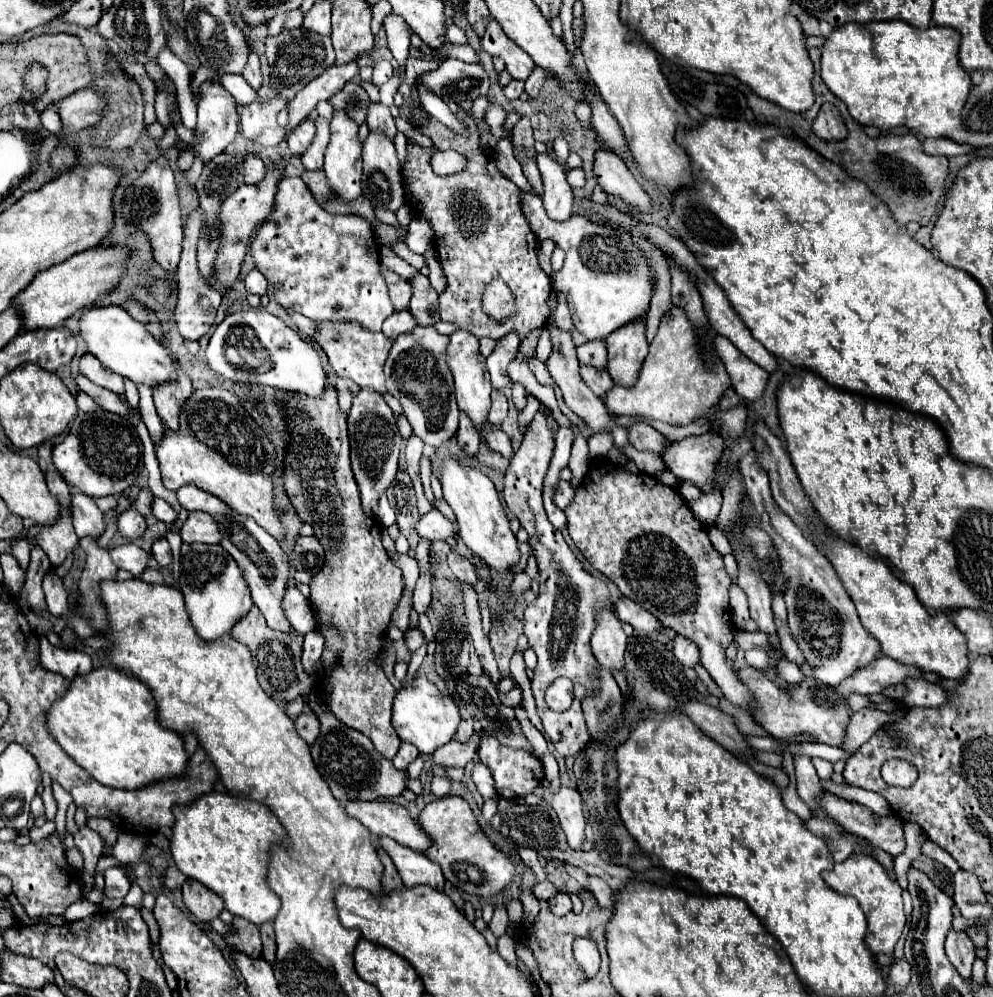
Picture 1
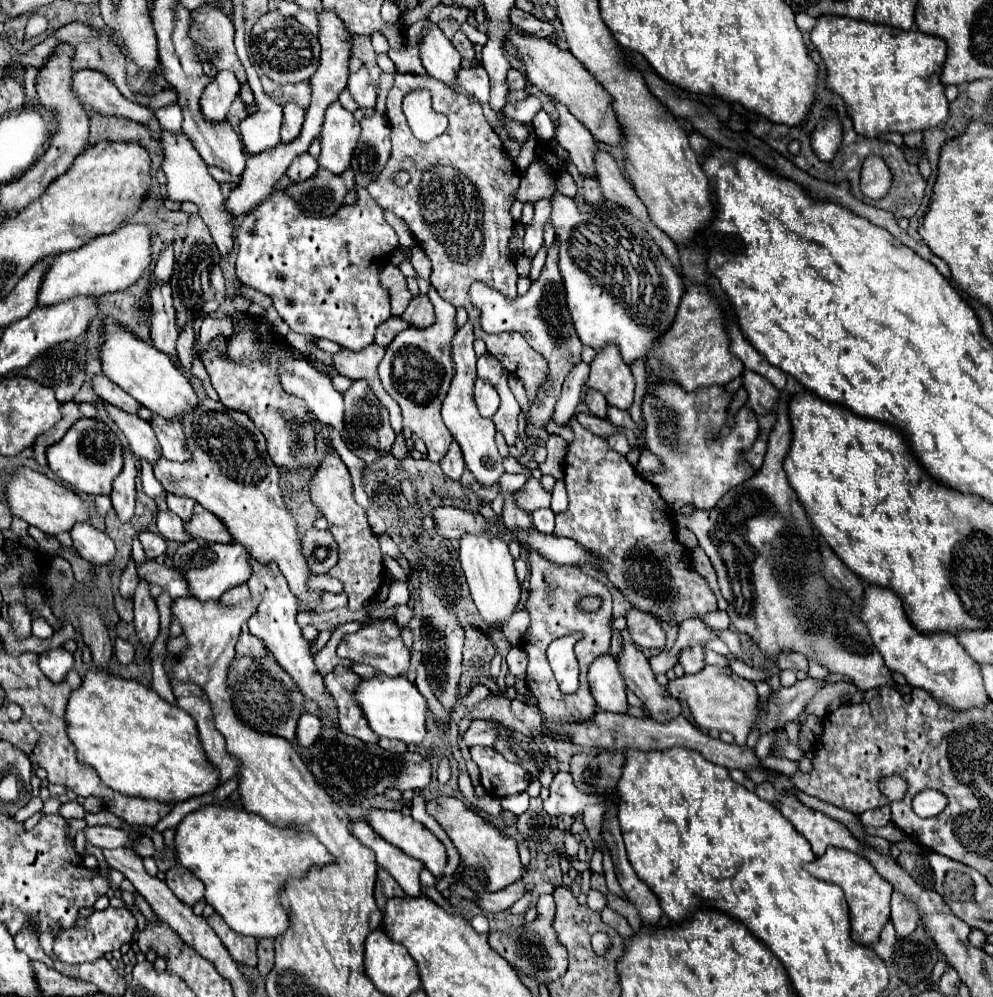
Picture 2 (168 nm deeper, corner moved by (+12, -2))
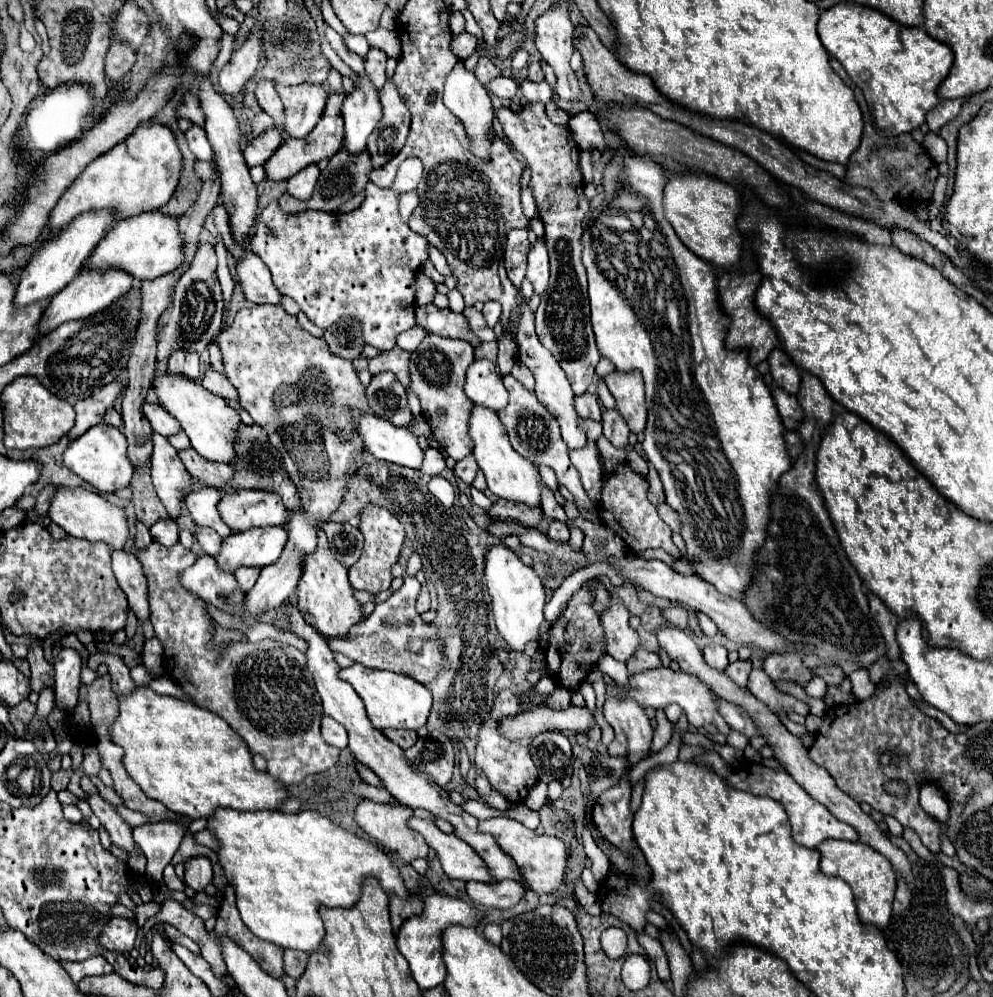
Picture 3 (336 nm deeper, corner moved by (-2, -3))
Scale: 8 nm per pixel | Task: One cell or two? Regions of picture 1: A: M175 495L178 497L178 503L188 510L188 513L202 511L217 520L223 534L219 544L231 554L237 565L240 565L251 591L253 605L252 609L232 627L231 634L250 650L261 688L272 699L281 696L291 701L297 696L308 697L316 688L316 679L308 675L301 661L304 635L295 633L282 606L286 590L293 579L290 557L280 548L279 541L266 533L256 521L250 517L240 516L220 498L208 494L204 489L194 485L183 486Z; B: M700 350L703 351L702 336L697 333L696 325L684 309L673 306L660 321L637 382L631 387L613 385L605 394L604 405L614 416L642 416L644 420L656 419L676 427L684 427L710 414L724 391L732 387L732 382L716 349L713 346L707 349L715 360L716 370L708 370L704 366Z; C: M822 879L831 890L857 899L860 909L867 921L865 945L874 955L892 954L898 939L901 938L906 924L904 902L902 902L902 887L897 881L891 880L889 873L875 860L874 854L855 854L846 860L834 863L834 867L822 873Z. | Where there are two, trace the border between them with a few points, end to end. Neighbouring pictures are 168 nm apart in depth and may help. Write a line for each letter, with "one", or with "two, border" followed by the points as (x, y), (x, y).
A: two, border (253, 605), (260, 611), (264, 621), (273, 629), (294, 632)
B: one
C: one

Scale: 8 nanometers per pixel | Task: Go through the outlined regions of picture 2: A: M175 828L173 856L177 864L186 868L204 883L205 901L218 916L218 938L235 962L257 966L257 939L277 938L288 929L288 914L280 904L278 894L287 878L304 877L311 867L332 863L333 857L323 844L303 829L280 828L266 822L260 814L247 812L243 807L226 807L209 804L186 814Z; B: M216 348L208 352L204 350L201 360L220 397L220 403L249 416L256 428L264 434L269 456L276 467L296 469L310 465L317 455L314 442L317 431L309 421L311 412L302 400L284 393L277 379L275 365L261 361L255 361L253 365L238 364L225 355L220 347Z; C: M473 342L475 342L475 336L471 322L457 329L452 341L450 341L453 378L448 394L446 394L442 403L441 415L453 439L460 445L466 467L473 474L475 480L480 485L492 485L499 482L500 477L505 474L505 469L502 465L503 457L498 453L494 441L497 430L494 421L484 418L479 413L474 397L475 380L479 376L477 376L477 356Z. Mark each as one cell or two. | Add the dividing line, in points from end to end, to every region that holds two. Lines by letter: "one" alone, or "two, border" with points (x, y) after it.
A: two, border (221, 916), (234, 931), (243, 935), (251, 935), (256, 939)
B: one
C: one

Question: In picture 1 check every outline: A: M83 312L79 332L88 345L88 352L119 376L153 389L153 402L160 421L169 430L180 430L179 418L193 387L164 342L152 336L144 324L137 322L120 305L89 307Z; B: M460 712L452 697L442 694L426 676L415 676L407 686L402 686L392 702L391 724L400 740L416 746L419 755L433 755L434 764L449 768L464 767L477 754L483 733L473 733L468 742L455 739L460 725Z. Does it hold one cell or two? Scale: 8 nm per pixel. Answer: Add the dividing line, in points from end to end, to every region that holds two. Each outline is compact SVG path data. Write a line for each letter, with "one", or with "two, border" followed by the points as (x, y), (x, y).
A: two, border (176, 362), (174, 364), (176, 378), (167, 383), (158, 384), (154, 389)
B: two, border (454, 739), (440, 745), (433, 752), (433, 755)

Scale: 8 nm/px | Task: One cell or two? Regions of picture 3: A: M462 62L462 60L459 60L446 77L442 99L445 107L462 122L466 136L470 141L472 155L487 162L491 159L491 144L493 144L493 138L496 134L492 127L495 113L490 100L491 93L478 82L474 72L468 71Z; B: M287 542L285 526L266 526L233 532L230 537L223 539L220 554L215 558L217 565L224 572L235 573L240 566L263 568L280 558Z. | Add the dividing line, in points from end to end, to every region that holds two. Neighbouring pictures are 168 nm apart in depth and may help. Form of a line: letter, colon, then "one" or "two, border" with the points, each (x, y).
A: one
B: one

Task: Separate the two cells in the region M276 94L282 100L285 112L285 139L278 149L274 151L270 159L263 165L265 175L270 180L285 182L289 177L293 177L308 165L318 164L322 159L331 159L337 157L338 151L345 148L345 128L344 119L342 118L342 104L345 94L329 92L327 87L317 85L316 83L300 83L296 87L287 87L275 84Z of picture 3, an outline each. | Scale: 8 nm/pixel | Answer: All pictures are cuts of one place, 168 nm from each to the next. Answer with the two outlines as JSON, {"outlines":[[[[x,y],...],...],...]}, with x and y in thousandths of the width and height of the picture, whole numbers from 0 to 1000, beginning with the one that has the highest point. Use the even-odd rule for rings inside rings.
{"outlines":[[[[302,83],[298,87],[277,84],[287,112],[287,135],[308,137],[325,115],[331,91],[318,83]]],[[[331,92],[325,115],[320,120],[318,127],[312,131],[308,137],[299,138],[287,136],[284,144],[276,151],[272,159],[265,165],[267,176],[272,181],[287,183],[291,178],[295,178],[310,165],[320,164],[324,159],[333,159],[339,157],[340,151],[347,148],[347,128],[344,118],[344,104],[347,94]]]]}

